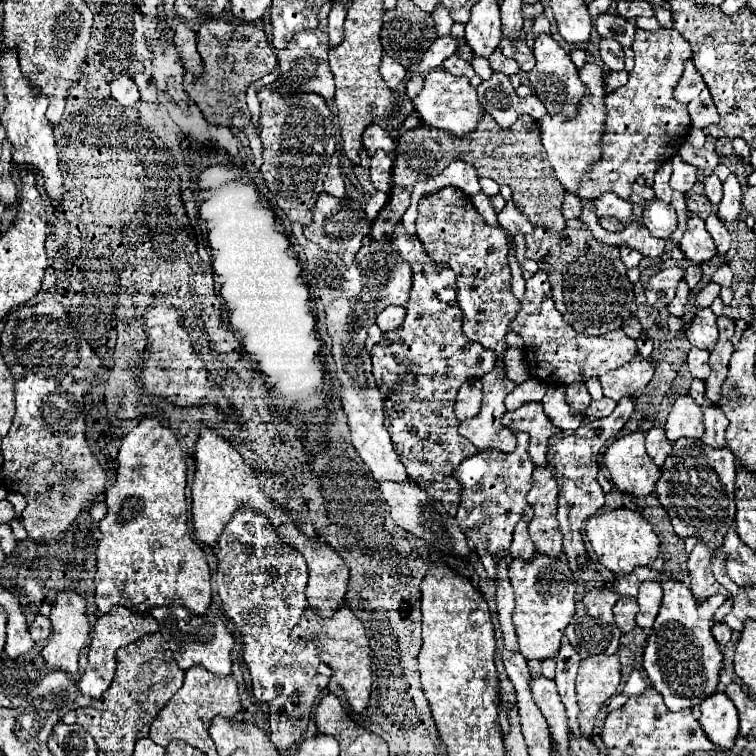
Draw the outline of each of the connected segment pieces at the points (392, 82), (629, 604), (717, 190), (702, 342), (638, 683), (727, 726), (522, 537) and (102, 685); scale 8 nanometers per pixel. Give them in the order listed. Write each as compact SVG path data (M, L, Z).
M384 56L382 58L382 62L380 62L380 74L382 74L382 80L386 82L386 86L390 90L398 90L400 84L406 80L406 68L400 66L390 56Z
M626 596L626 598L620 598L616 602L616 606L614 606L614 618L616 618L616 624L622 630L622 634L630 632L636 626L636 622L634 622L636 612L638 612L638 604L636 604L634 598Z
M712 174L712 176L704 182L704 190L706 190L708 200L718 206L720 200L722 200L722 182L720 182L720 178L718 178L716 174Z
M710 308L700 310L692 324L686 330L686 338L690 340L692 346L712 350L716 340L718 340L718 328L716 328L716 314Z
M634 670L632 674L630 674L630 678L628 678L628 682L624 684L624 694L626 696L636 696L636 694L640 694L640 692L644 692L646 690L646 684L644 684L644 674L642 672L638 672L638 670Z
M716 692L700 704L700 724L708 740L722 748L734 748L738 736L738 712L724 692Z
M520 520L514 528L514 538L510 544L510 556L520 558L520 560L532 560L532 556L534 556L534 544L530 540L528 524L524 520Z
M114 606L108 614L100 616L94 624L94 630L92 630L88 664L86 664L84 674L80 676L80 682L78 682L82 694L92 696L92 698L100 698L108 690L108 686L114 678L114 670L116 670L116 656L114 654L116 654L116 650L138 640L144 634L152 634L152 632L158 632L158 624L156 624L156 618L150 612L140 614L140 612L132 612L126 606Z

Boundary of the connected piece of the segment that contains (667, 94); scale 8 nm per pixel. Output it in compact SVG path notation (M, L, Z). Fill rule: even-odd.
M658 28L654 32L638 30L632 50L636 66L630 72L628 82L604 98L608 114L600 148L602 156L600 164L596 162L588 168L584 184L580 184L580 198L594 200L600 194L614 192L616 196L628 200L630 186L638 176L644 176L646 186L652 186L656 170L678 152L690 132L688 112L672 96L684 72L684 62L692 58L690 44L674 28Z

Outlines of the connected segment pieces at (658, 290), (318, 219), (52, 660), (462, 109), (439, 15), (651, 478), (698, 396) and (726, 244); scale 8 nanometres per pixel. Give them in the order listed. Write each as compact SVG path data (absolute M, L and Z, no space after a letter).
M678 266L664 268L658 274L654 274L646 282L646 288L644 288L648 304L654 308L668 306L672 302L672 298L676 296L676 288L682 278L684 278L684 268L678 268Z
M322 192L316 200L316 206L312 210L312 224L304 228L304 236L318 244L326 252L338 254L346 264L352 264L354 254L362 246L362 238L370 232L372 222L366 218L364 208L360 208L358 200L352 198L334 198L326 192Z
M64 590L56 596L56 602L52 604L52 612L48 618L52 622L52 634L48 638L46 648L42 650L46 664L54 670L62 670L72 676L78 676L78 654L82 646L86 644L90 630L92 630L92 626L88 624L88 616L86 616L86 602L74 590Z
M442 68L430 70L424 76L424 86L422 86L420 94L412 98L412 102L424 124L446 130L454 136L466 136L468 132L472 132L484 114L484 110L480 108L478 96L476 96L476 88L470 86L468 78L464 78L464 76L456 78Z
M436 8L436 12L432 12L432 18L434 18L434 24L436 24L438 36L450 34L450 26L452 26L454 22L452 22L452 18L448 16L448 10L446 10L446 8Z
M632 432L618 438L608 448L604 464L610 470L616 488L636 498L652 494L654 484L660 478L660 470L652 464L652 458L646 454L642 432Z
M692 380L692 386L690 386L690 392L688 394L694 398L694 402L698 406L704 406L706 404L706 400L704 400L704 382L702 380Z
M712 212L712 216L706 218L706 228L708 228L710 236L714 238L714 244L716 244L718 254L726 254L728 248L730 248L730 232L726 230L724 222Z

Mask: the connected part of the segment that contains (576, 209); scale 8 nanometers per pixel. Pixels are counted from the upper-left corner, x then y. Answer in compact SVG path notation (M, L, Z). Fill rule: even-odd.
M566 194L566 196L564 196L562 214L564 214L566 220L570 220L570 218L580 218L582 206L580 206L580 198L578 198L576 194Z

